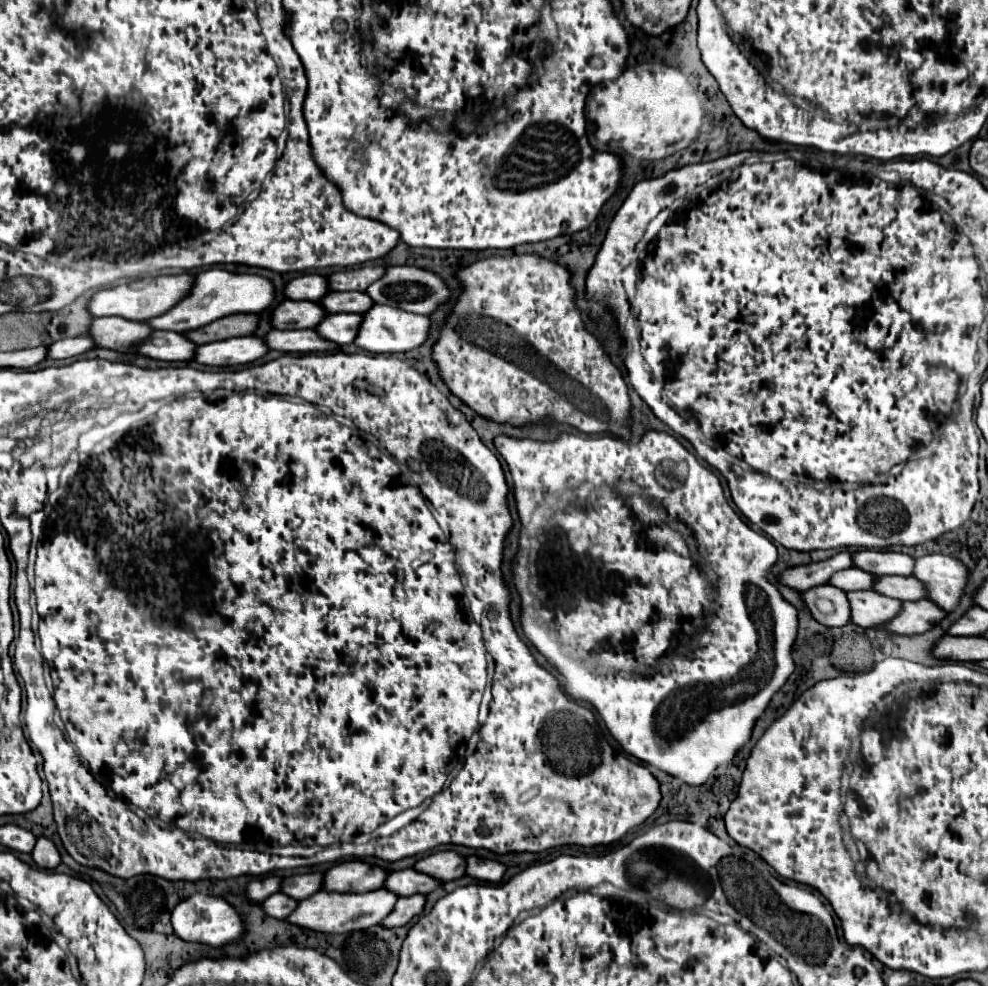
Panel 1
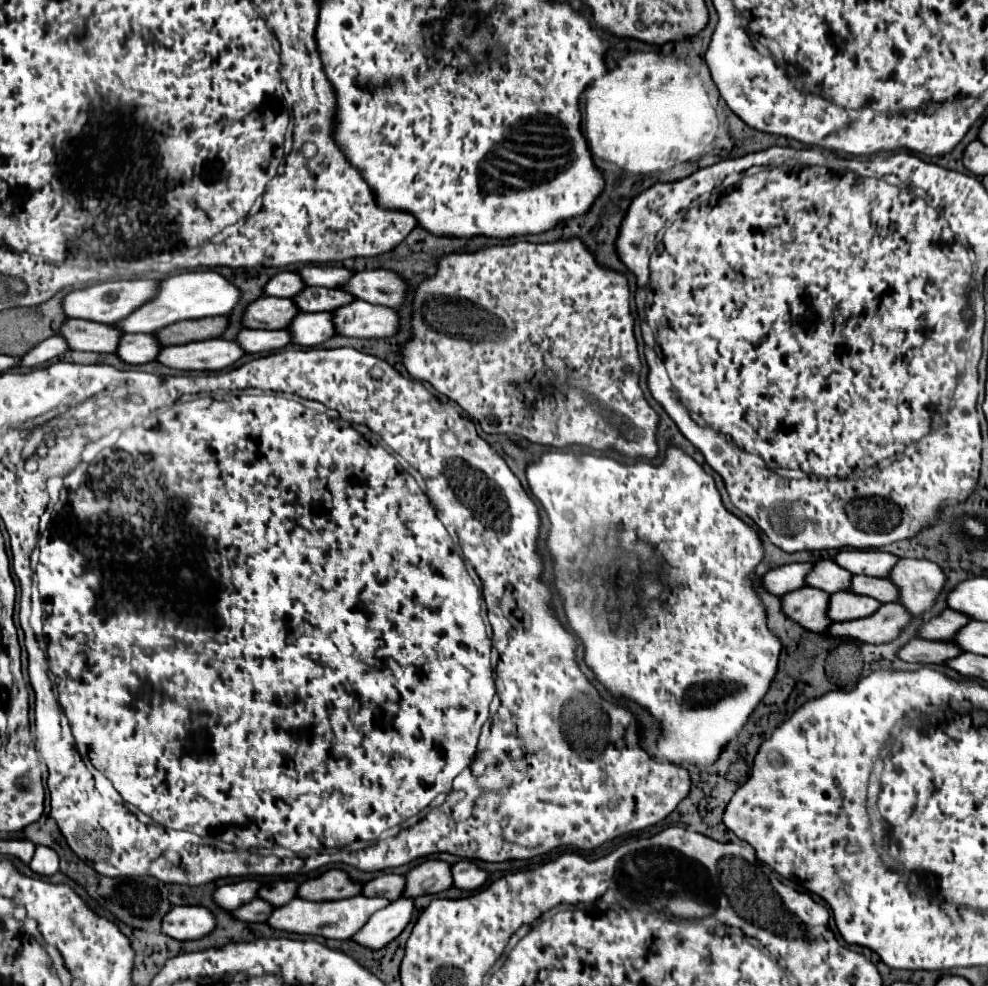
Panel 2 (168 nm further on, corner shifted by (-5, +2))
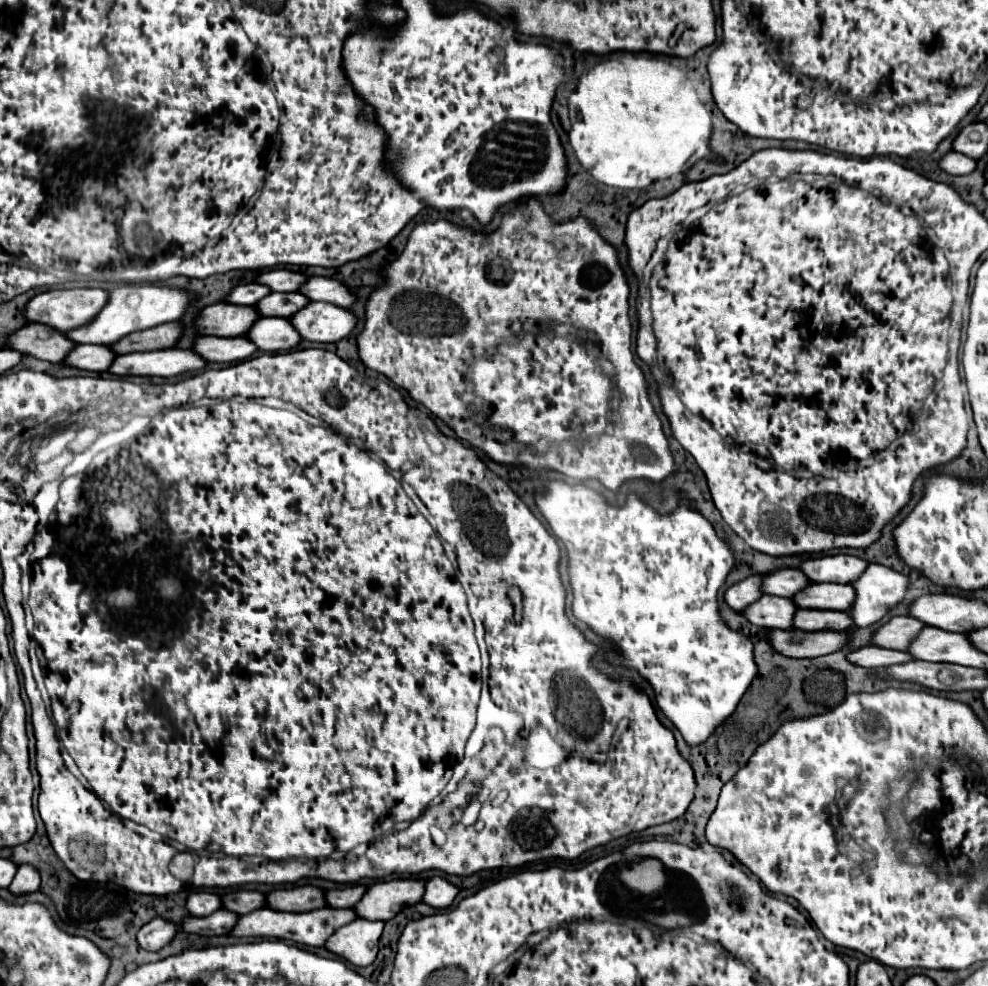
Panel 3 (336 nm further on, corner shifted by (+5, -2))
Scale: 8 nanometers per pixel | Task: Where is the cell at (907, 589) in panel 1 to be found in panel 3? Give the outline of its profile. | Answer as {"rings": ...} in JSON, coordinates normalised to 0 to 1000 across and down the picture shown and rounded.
{"rings":[[[822,591],[802,605],[808,618],[836,618],[836,620],[856,620],[864,612],[864,599],[860,593],[846,591]]]}

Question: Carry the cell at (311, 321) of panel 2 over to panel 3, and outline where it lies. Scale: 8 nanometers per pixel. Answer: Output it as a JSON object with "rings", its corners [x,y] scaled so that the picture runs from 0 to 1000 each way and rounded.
{"rings":[[[263,322],[251,334],[249,342],[263,356],[273,356],[273,358],[294,356],[294,354],[300,354],[300,350],[304,348],[304,342],[300,340],[298,332],[294,332],[291,324],[269,324],[269,322]]]}

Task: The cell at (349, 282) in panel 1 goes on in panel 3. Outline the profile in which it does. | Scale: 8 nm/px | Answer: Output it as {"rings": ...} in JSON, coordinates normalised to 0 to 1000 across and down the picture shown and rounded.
{"rings":[[[275,273],[275,275],[265,275],[259,281],[259,287],[269,289],[273,295],[302,295],[304,287],[310,285],[310,281],[306,277],[298,277],[291,273]]]}

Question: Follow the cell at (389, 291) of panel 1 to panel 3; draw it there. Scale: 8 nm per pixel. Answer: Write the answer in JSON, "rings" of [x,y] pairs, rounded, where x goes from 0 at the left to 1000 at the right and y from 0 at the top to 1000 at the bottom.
{"rings":[[[332,281],[310,283],[310,287],[306,287],[302,297],[312,301],[314,305],[328,305],[328,307],[336,307],[348,313],[352,313],[354,307],[358,307],[358,299],[350,295],[350,289],[342,287],[340,283],[332,283]]]}

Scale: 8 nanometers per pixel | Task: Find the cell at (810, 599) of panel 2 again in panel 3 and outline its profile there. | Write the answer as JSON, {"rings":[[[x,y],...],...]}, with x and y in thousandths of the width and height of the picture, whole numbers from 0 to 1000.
{"rings":[[[773,603],[765,612],[757,614],[751,620],[751,626],[765,634],[765,636],[775,636],[775,638],[802,638],[800,628],[804,626],[804,612],[802,608],[787,608]]]}

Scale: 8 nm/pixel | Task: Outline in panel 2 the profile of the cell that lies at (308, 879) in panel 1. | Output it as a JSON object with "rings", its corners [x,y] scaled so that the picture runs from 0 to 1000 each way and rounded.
{"rings":[[[281,891],[263,902],[263,910],[273,914],[277,920],[285,920],[287,916],[294,916],[302,908],[302,896],[296,891]]]}

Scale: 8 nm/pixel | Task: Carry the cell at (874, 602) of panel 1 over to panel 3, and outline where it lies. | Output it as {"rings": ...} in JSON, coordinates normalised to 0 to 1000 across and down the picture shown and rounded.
{"rings":[[[808,618],[802,632],[810,640],[858,640],[862,636],[860,626],[854,620],[828,618]]]}

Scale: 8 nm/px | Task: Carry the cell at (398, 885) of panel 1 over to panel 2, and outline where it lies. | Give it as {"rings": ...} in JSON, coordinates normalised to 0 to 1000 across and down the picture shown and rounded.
{"rings":[[[385,887],[368,898],[366,908],[377,908],[377,910],[383,908],[401,914],[409,908],[409,887]]]}

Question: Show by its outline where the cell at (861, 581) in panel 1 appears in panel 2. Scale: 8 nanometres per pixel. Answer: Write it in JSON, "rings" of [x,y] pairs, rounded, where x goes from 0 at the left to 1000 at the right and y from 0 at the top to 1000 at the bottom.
{"rings":[[[828,569],[822,577],[822,583],[818,583],[818,593],[836,601],[854,599],[862,593],[862,581],[854,579],[854,575],[846,573],[844,569]]]}

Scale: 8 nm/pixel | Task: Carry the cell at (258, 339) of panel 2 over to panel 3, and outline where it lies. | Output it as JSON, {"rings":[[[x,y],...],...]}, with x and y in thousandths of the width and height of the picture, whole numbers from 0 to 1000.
{"rings":[[[200,342],[194,350],[194,356],[209,368],[239,368],[259,358],[259,352],[249,342]]]}

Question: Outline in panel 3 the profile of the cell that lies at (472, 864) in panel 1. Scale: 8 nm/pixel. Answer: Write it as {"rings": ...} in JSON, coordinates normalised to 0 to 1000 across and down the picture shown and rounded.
{"rings":[[[437,889],[435,894],[431,894],[429,898],[429,910],[427,916],[439,920],[439,922],[451,922],[457,918],[460,910],[464,908],[464,900],[455,898],[451,891],[447,889]]]}

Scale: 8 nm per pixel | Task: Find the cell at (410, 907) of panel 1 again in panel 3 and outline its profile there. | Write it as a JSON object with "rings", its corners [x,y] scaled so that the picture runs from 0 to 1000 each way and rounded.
{"rings":[[[358,932],[358,936],[352,936],[350,940],[344,940],[338,948],[334,948],[328,960],[360,981],[370,981],[381,973],[387,942],[387,934]]]}

